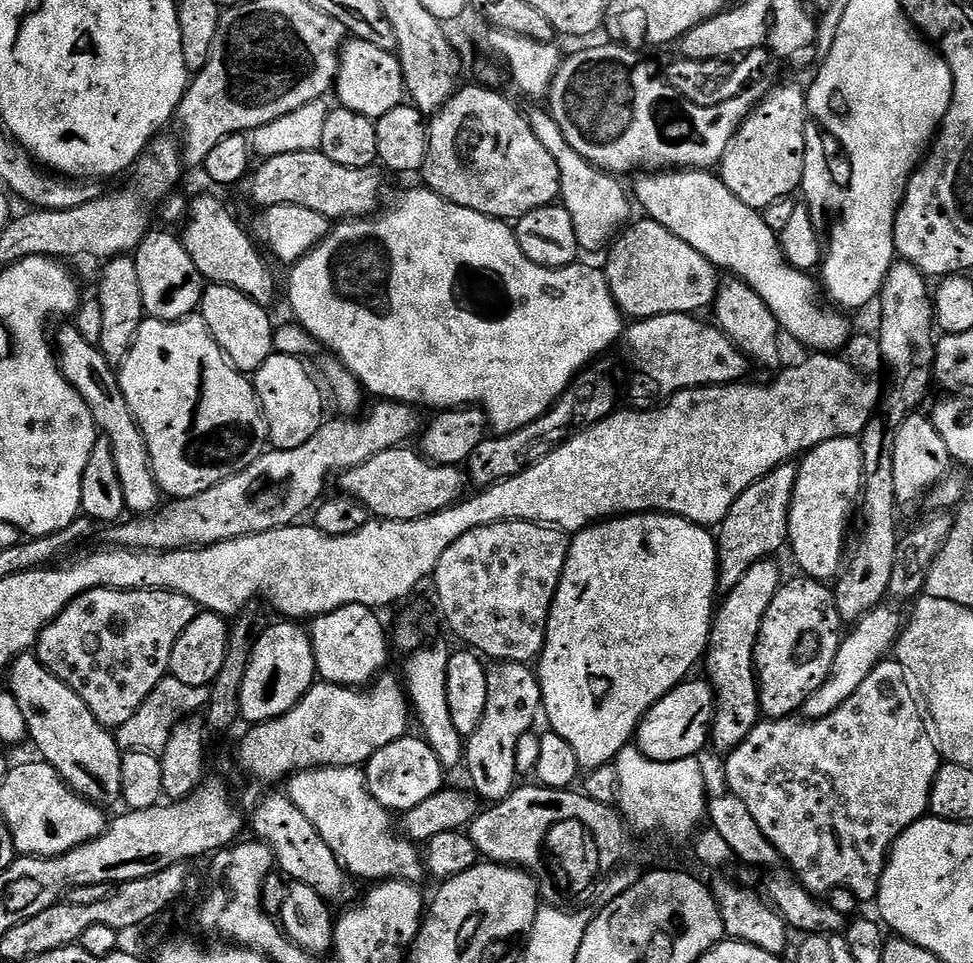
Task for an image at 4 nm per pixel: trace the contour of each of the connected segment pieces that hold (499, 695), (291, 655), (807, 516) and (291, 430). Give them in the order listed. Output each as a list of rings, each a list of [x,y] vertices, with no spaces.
[[[496,662],[488,668],[486,714],[482,714],[482,726],[478,726],[478,730],[474,730],[474,734],[467,737],[466,740],[466,769],[468,768],[468,776],[472,779],[473,786],[471,785],[471,787],[481,801],[505,800],[518,787],[518,773],[516,771],[518,742],[522,738],[522,734],[533,731],[534,725],[532,723],[535,722],[536,715],[539,717],[541,712],[540,677],[529,665]]]
[[[269,623],[254,646],[246,678],[242,678],[240,720],[245,725],[264,724],[286,714],[317,683],[312,638],[299,623]]]
[[[839,436],[827,440],[799,461],[792,509],[788,515],[788,544],[805,577],[821,582],[832,582],[839,577],[846,564],[844,531],[848,528],[848,515],[855,504],[857,507],[863,490],[864,471],[859,439]]]
[[[276,352],[254,373],[256,396],[268,423],[268,439],[273,449],[294,450],[294,446],[310,442],[324,425],[324,396],[304,364],[307,363],[301,357]]]

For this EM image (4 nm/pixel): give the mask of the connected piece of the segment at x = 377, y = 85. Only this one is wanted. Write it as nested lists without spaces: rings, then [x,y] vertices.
[[[349,39],[340,51],[340,72],[336,75],[334,96],[337,96],[339,107],[354,110],[354,114],[362,114],[366,118],[377,121],[382,114],[390,114],[399,104],[405,103],[406,89],[404,86],[404,71],[400,58],[395,52],[387,52],[365,40]]]

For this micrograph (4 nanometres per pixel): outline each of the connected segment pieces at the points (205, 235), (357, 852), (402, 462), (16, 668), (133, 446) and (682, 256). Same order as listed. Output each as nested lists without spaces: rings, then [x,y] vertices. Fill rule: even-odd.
[[[200,196],[189,203],[188,215],[183,221],[182,239],[186,254],[190,254],[194,266],[204,275],[208,284],[221,284],[230,286],[234,290],[242,290],[254,302],[258,302],[263,308],[271,309],[276,300],[276,280],[268,273],[268,264],[264,261],[265,253],[256,249],[256,244],[244,233],[244,228],[232,217],[232,212],[216,196]]]
[[[310,768],[307,772],[295,773],[286,787],[288,799],[314,822],[314,830],[322,834],[322,842],[334,850],[353,877],[379,882],[425,879],[426,865],[421,849],[398,831],[393,813],[370,794],[367,775],[360,768]]]
[[[412,446],[382,450],[362,466],[343,469],[339,480],[343,495],[351,496],[381,520],[421,520],[438,514],[458,503],[466,485],[465,473],[457,465],[434,464]]]
[[[31,651],[22,652],[15,657],[8,674],[7,691],[11,692],[12,697],[18,702],[22,715],[26,718],[31,743],[36,743],[37,750],[44,755],[41,756],[43,763],[55,768],[65,784],[84,799],[101,806],[108,806],[111,800],[119,801],[122,786],[122,762],[120,761],[122,748],[116,745],[116,740],[112,737],[115,735],[109,729],[102,727],[98,718],[94,718],[94,714],[86,706],[86,702],[82,702],[82,698],[78,698],[78,694],[74,694],[74,690],[70,690],[70,686],[66,686],[66,682],[62,682],[46,668]]]
[[[75,323],[65,324],[68,325],[54,336],[60,371],[64,373],[70,386],[78,390],[86,406],[90,406],[92,417],[96,420],[96,427],[102,433],[103,439],[112,444],[114,467],[118,469],[118,479],[122,481],[122,494],[126,494],[127,511],[132,514],[152,514],[161,507],[162,493],[156,484],[156,475],[152,472],[148,443],[126,402],[117,369],[108,363],[97,345],[86,342],[86,338],[78,334]]]
[[[640,218],[629,223],[624,231],[616,237],[614,243],[607,249],[608,264],[602,268],[604,277],[608,279],[610,294],[616,300],[616,305],[620,308],[625,317],[633,321],[648,320],[658,314],[674,314],[675,312],[686,312],[689,314],[699,313],[699,308],[704,308],[713,303],[716,299],[716,289],[718,287],[718,269],[694,246],[682,242],[666,226],[647,218]]]

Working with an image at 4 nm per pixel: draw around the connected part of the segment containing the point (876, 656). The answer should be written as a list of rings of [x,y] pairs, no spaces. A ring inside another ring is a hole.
[[[881,606],[870,610],[861,620],[855,621],[851,628],[852,633],[849,636],[847,633],[841,639],[832,673],[826,678],[826,682],[822,682],[822,686],[818,686],[818,690],[814,690],[814,694],[810,694],[804,704],[802,712],[807,719],[821,720],[826,718],[826,714],[834,714],[834,710],[838,710],[838,706],[842,706],[842,702],[846,702],[846,698],[850,698],[854,690],[858,690],[858,686],[862,686],[862,682],[870,678],[877,664],[895,649],[896,640],[902,631],[902,616],[900,620],[898,613],[891,612],[888,606]]]

